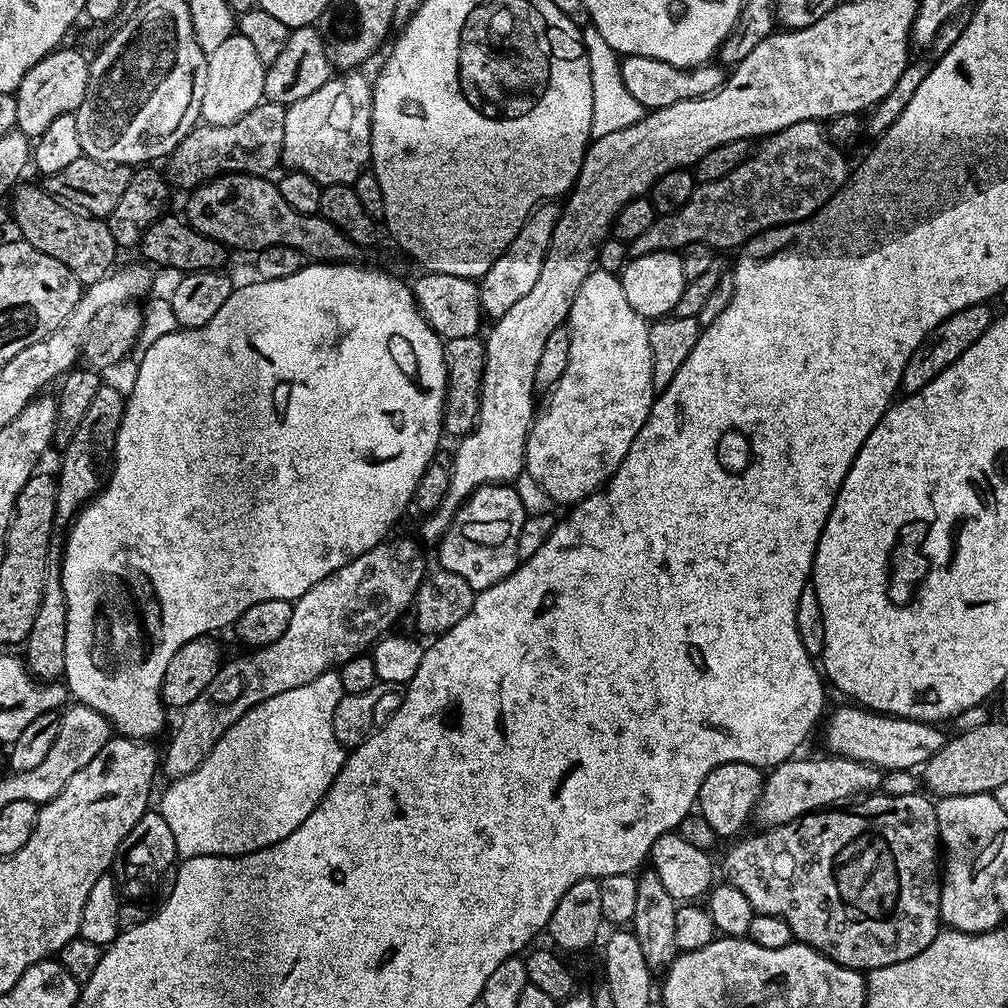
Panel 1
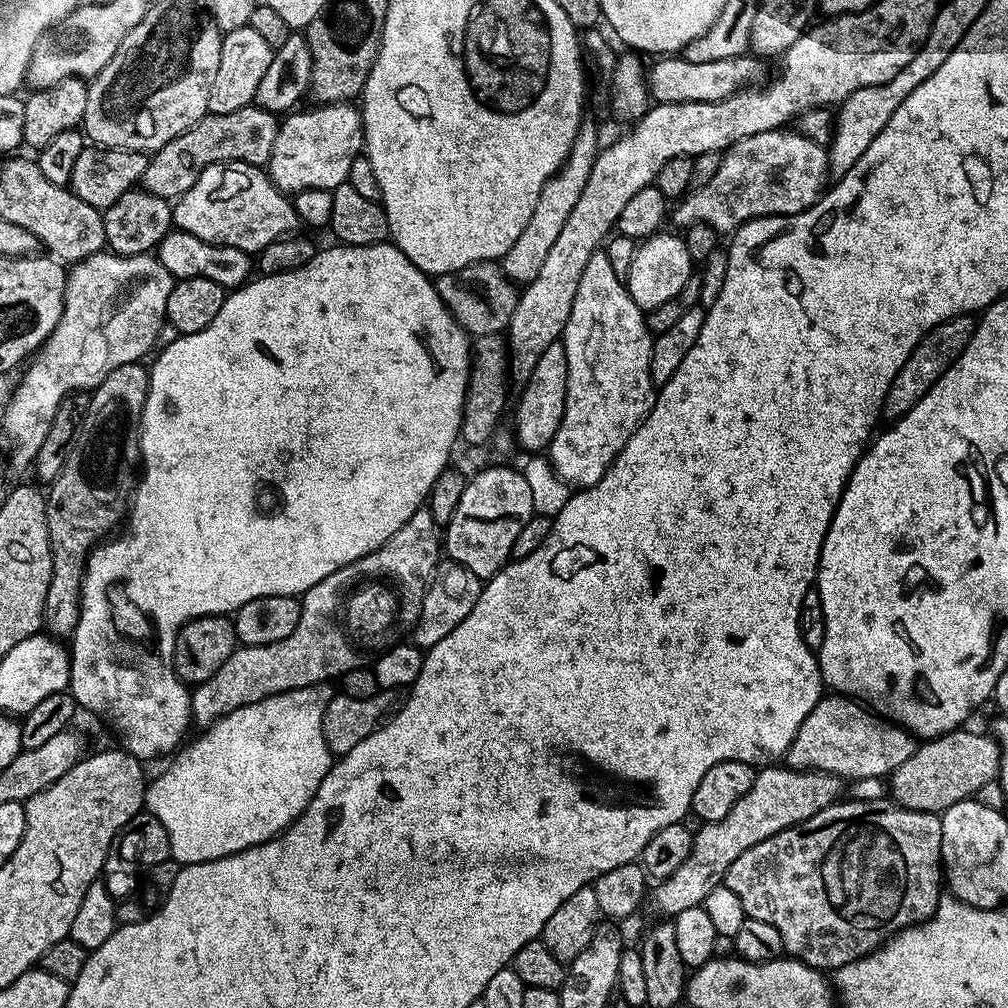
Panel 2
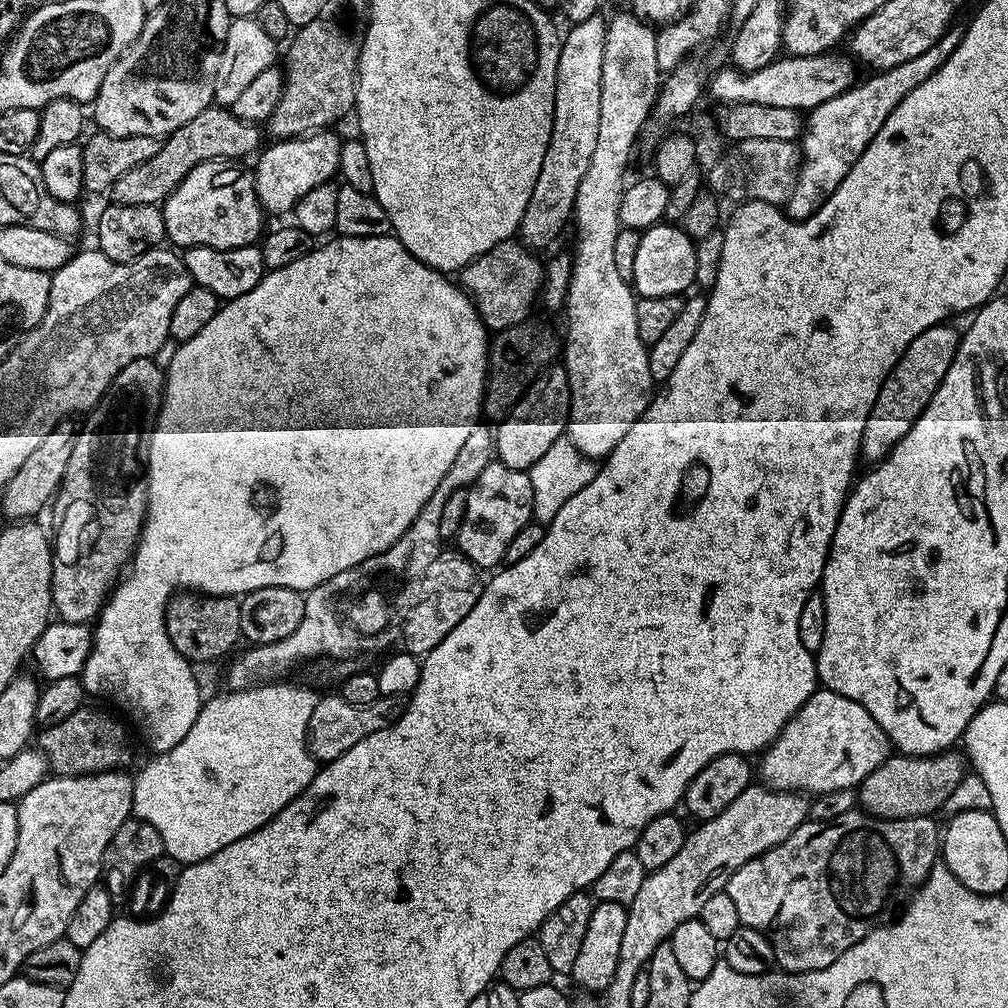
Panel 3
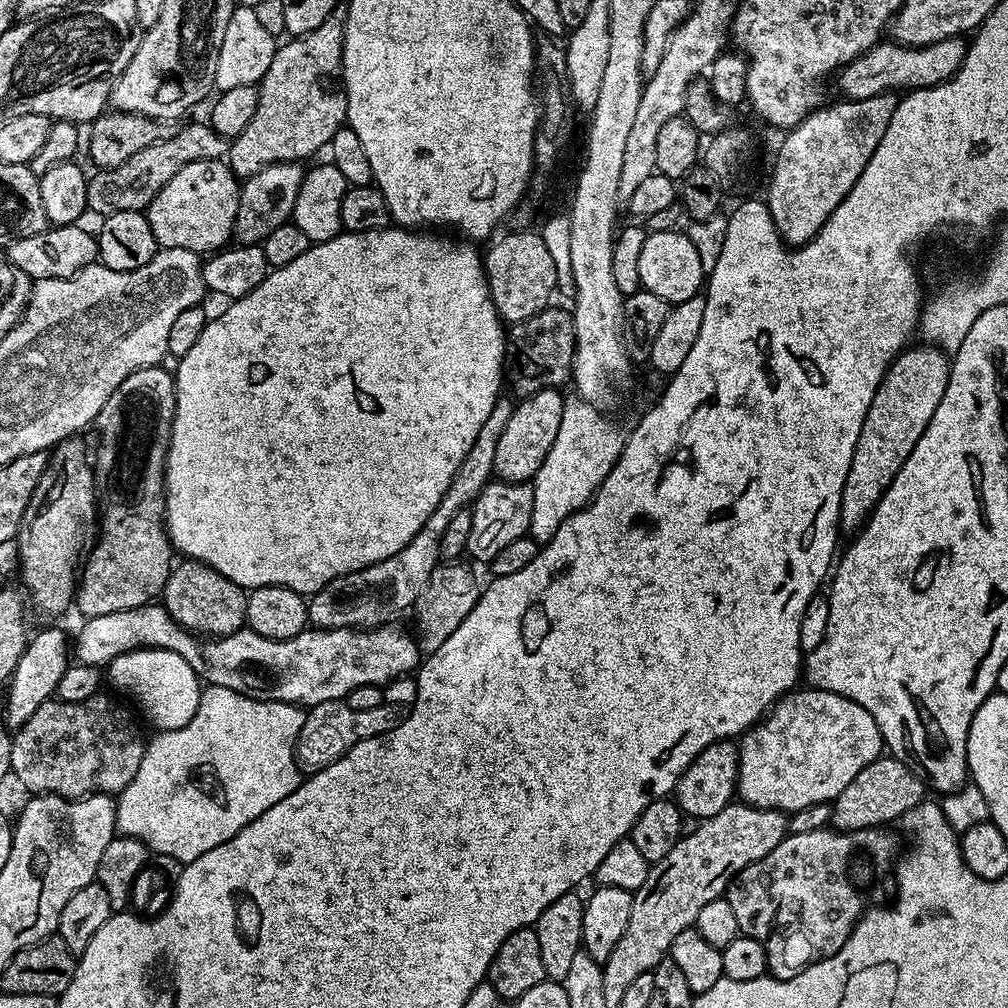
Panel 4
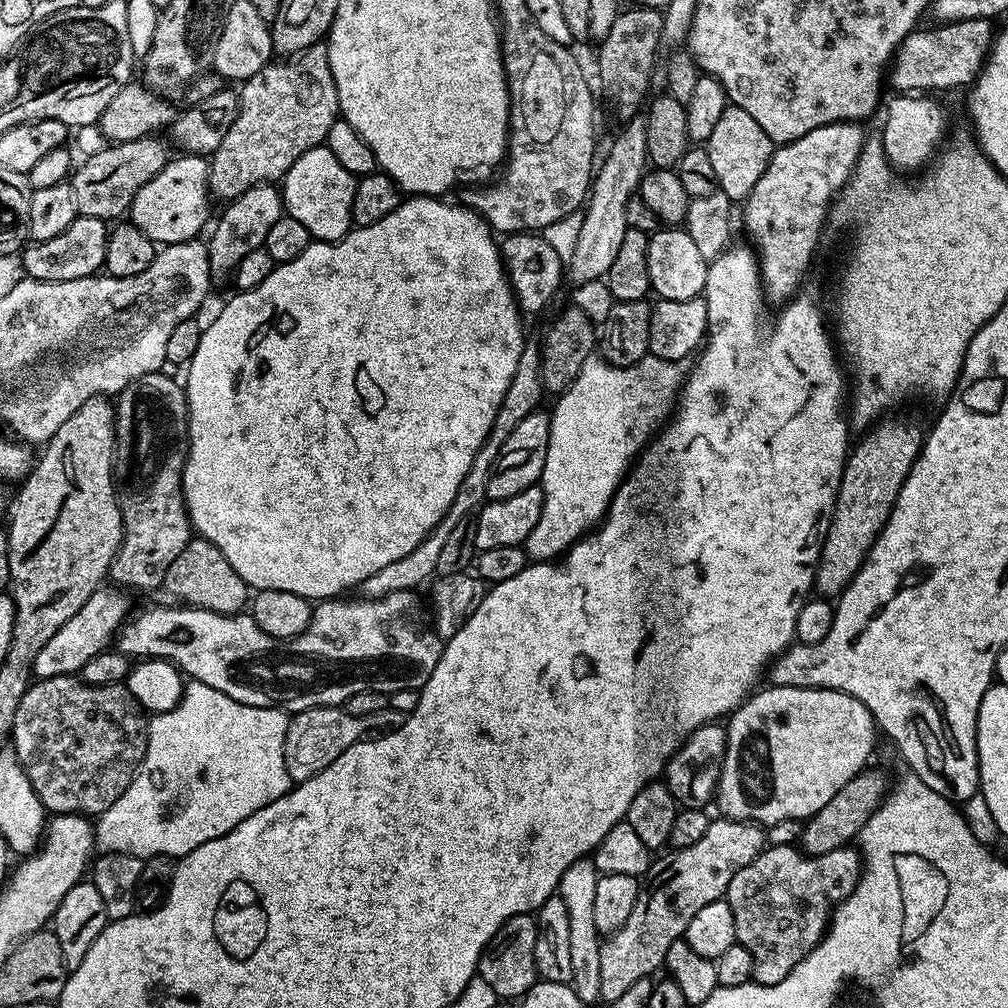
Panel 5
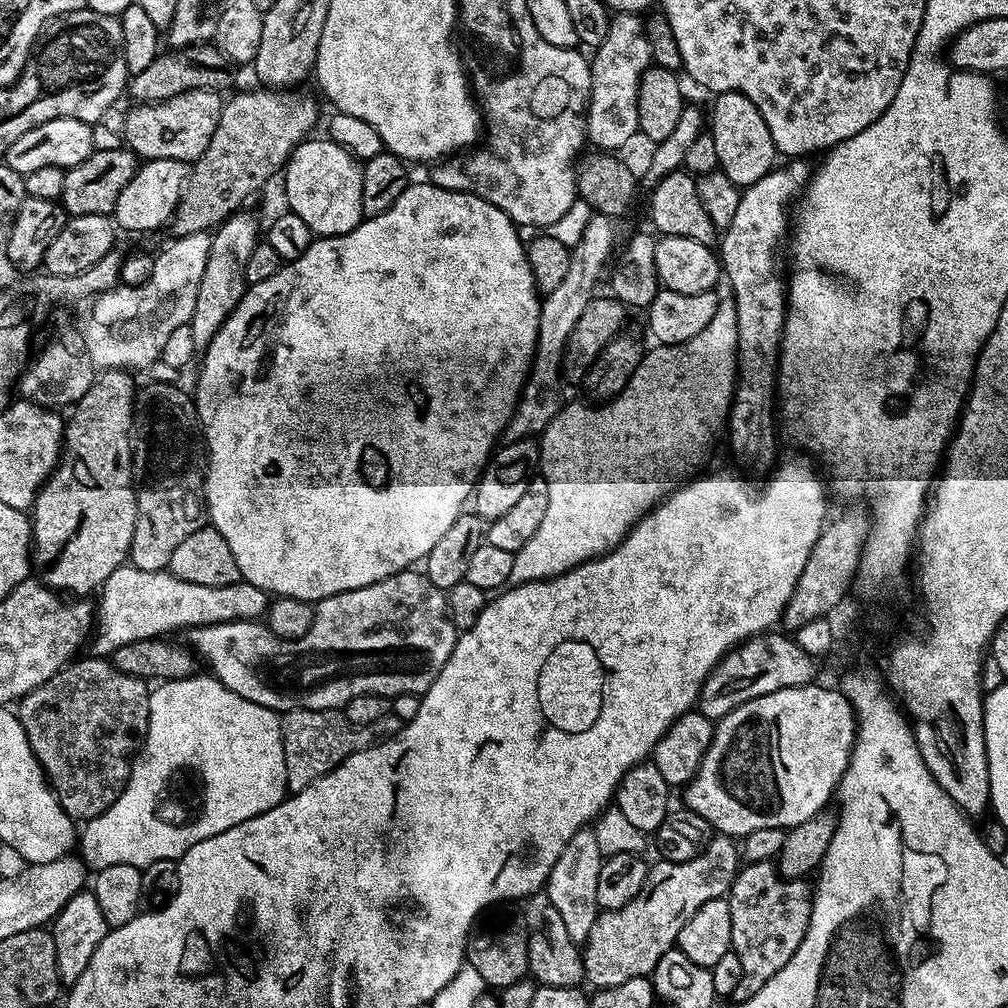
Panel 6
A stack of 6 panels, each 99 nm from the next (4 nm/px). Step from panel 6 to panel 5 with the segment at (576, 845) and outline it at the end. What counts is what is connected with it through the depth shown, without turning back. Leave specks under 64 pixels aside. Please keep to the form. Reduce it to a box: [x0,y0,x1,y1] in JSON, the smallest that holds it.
[558,859,602,1006]

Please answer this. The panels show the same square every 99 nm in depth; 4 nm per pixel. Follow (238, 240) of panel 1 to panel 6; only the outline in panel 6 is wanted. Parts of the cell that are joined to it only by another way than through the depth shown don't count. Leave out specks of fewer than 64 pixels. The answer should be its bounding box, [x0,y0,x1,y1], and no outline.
[114,158,189,232]

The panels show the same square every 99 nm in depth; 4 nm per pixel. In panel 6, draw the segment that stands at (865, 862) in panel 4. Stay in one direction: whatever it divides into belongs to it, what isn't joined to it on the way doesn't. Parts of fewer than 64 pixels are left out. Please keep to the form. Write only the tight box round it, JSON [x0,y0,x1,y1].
[726,860,813,1001]

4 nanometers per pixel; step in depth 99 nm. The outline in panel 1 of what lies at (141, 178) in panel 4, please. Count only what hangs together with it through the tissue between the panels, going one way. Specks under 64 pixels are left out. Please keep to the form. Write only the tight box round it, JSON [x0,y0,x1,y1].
[167,102,286,190]

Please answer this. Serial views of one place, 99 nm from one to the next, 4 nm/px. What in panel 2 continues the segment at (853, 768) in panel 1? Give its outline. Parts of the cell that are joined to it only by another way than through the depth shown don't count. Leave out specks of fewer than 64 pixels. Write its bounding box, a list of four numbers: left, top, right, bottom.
[650,766,841,918]

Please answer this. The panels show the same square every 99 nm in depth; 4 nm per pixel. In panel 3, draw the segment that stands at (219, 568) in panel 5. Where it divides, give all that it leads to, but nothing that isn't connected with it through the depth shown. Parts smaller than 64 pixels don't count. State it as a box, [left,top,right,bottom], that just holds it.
[164,590,241,664]

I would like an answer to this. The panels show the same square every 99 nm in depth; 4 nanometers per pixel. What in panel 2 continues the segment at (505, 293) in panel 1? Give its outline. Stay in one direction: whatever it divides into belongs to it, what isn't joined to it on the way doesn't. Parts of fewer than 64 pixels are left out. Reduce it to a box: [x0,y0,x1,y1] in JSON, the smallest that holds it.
[502,122,602,286]

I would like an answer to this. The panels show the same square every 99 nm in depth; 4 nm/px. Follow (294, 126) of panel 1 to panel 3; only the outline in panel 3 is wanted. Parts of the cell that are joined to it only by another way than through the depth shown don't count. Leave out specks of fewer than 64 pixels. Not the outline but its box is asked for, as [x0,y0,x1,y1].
[254,130,342,216]

